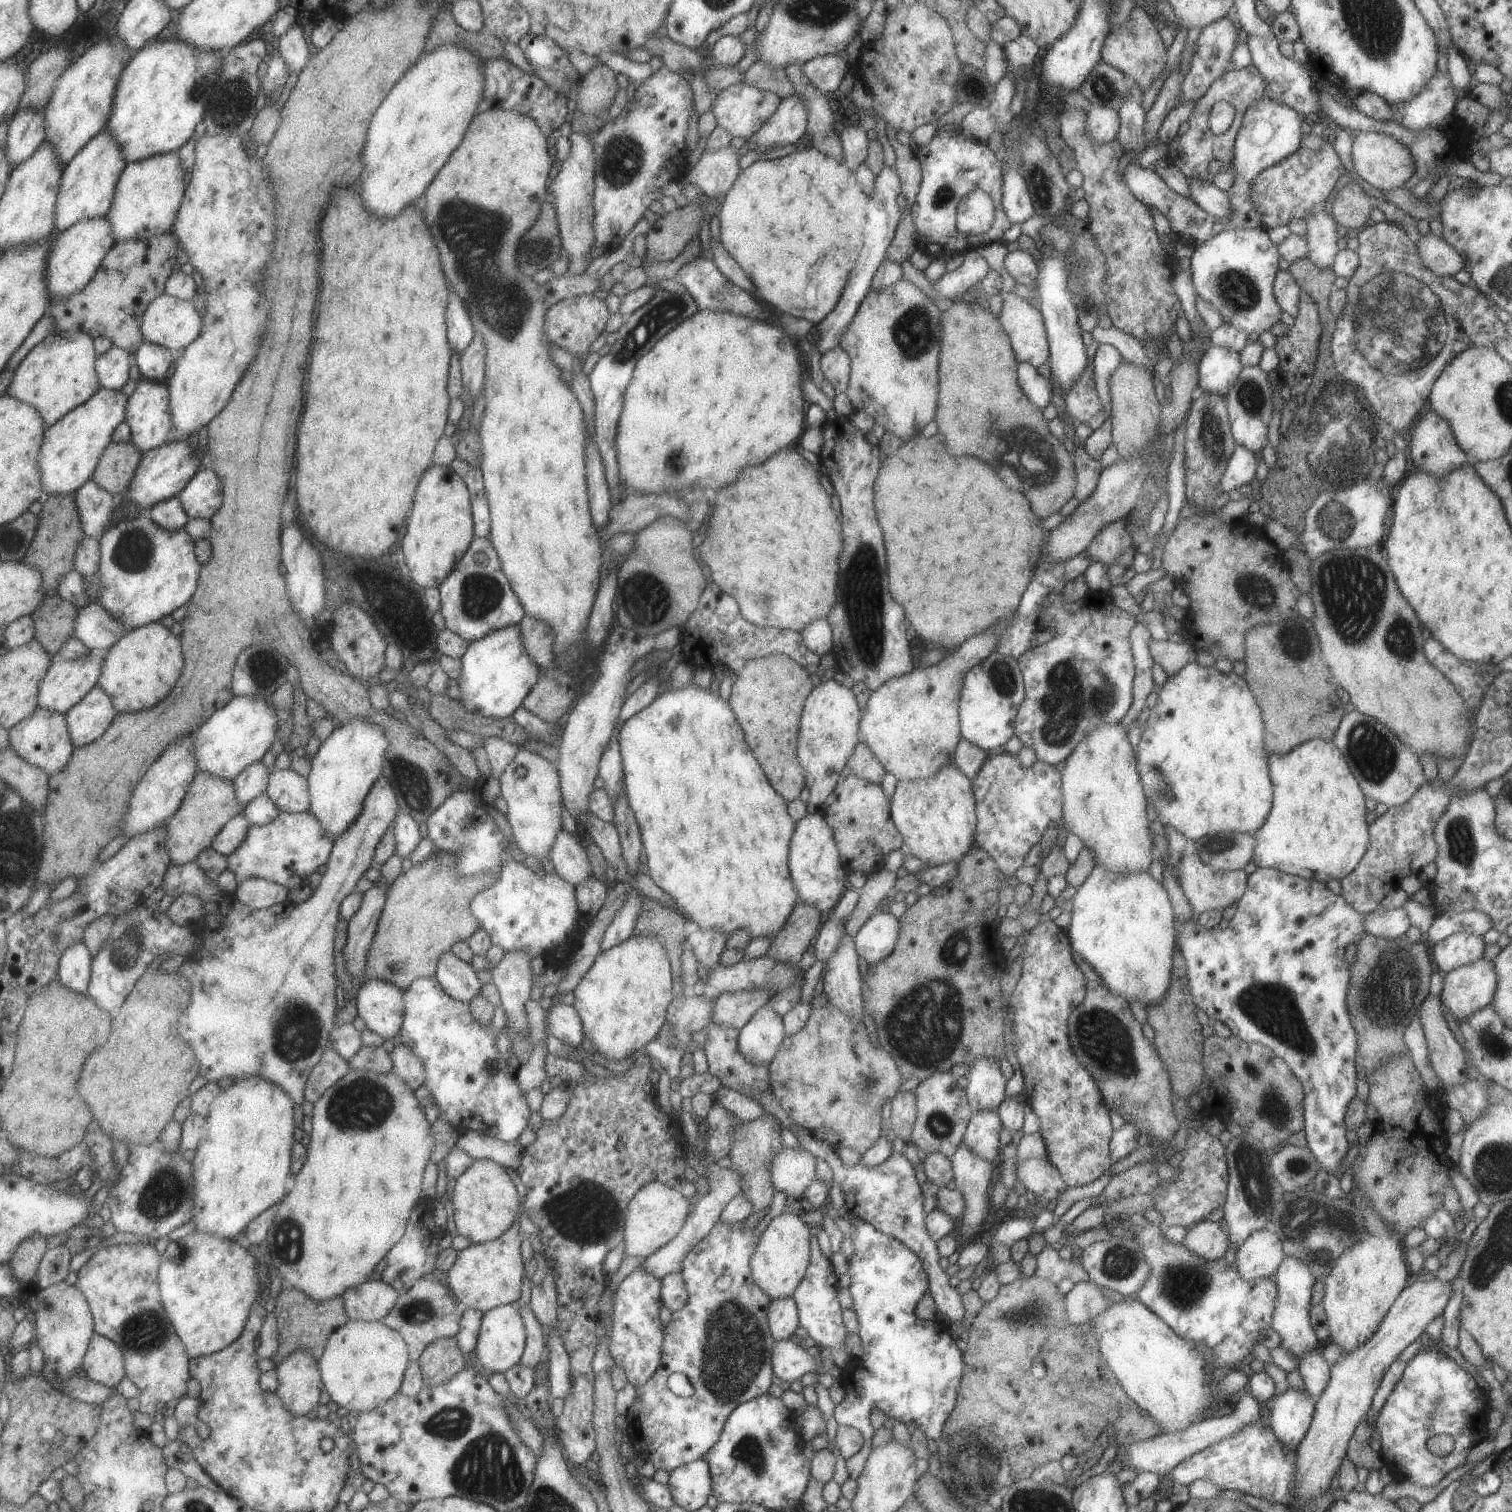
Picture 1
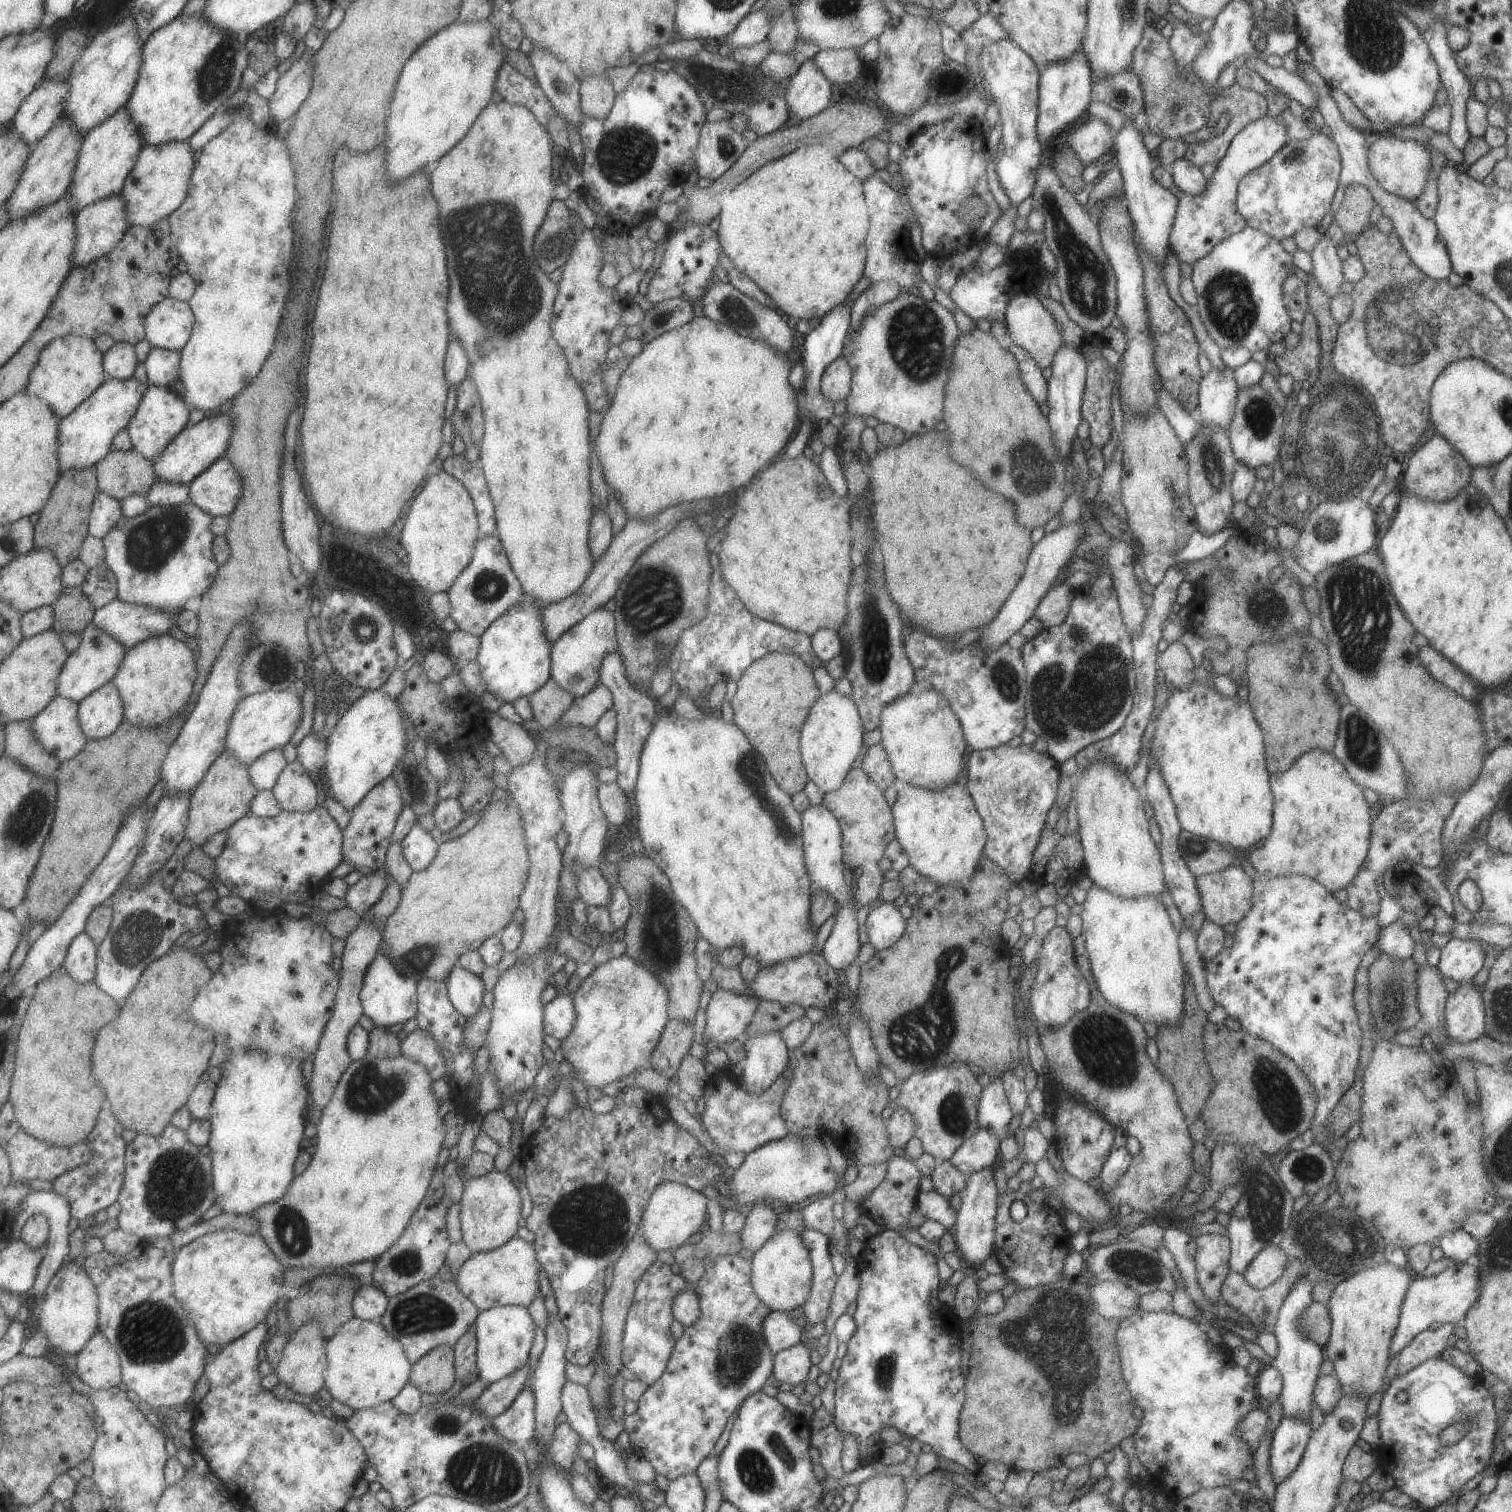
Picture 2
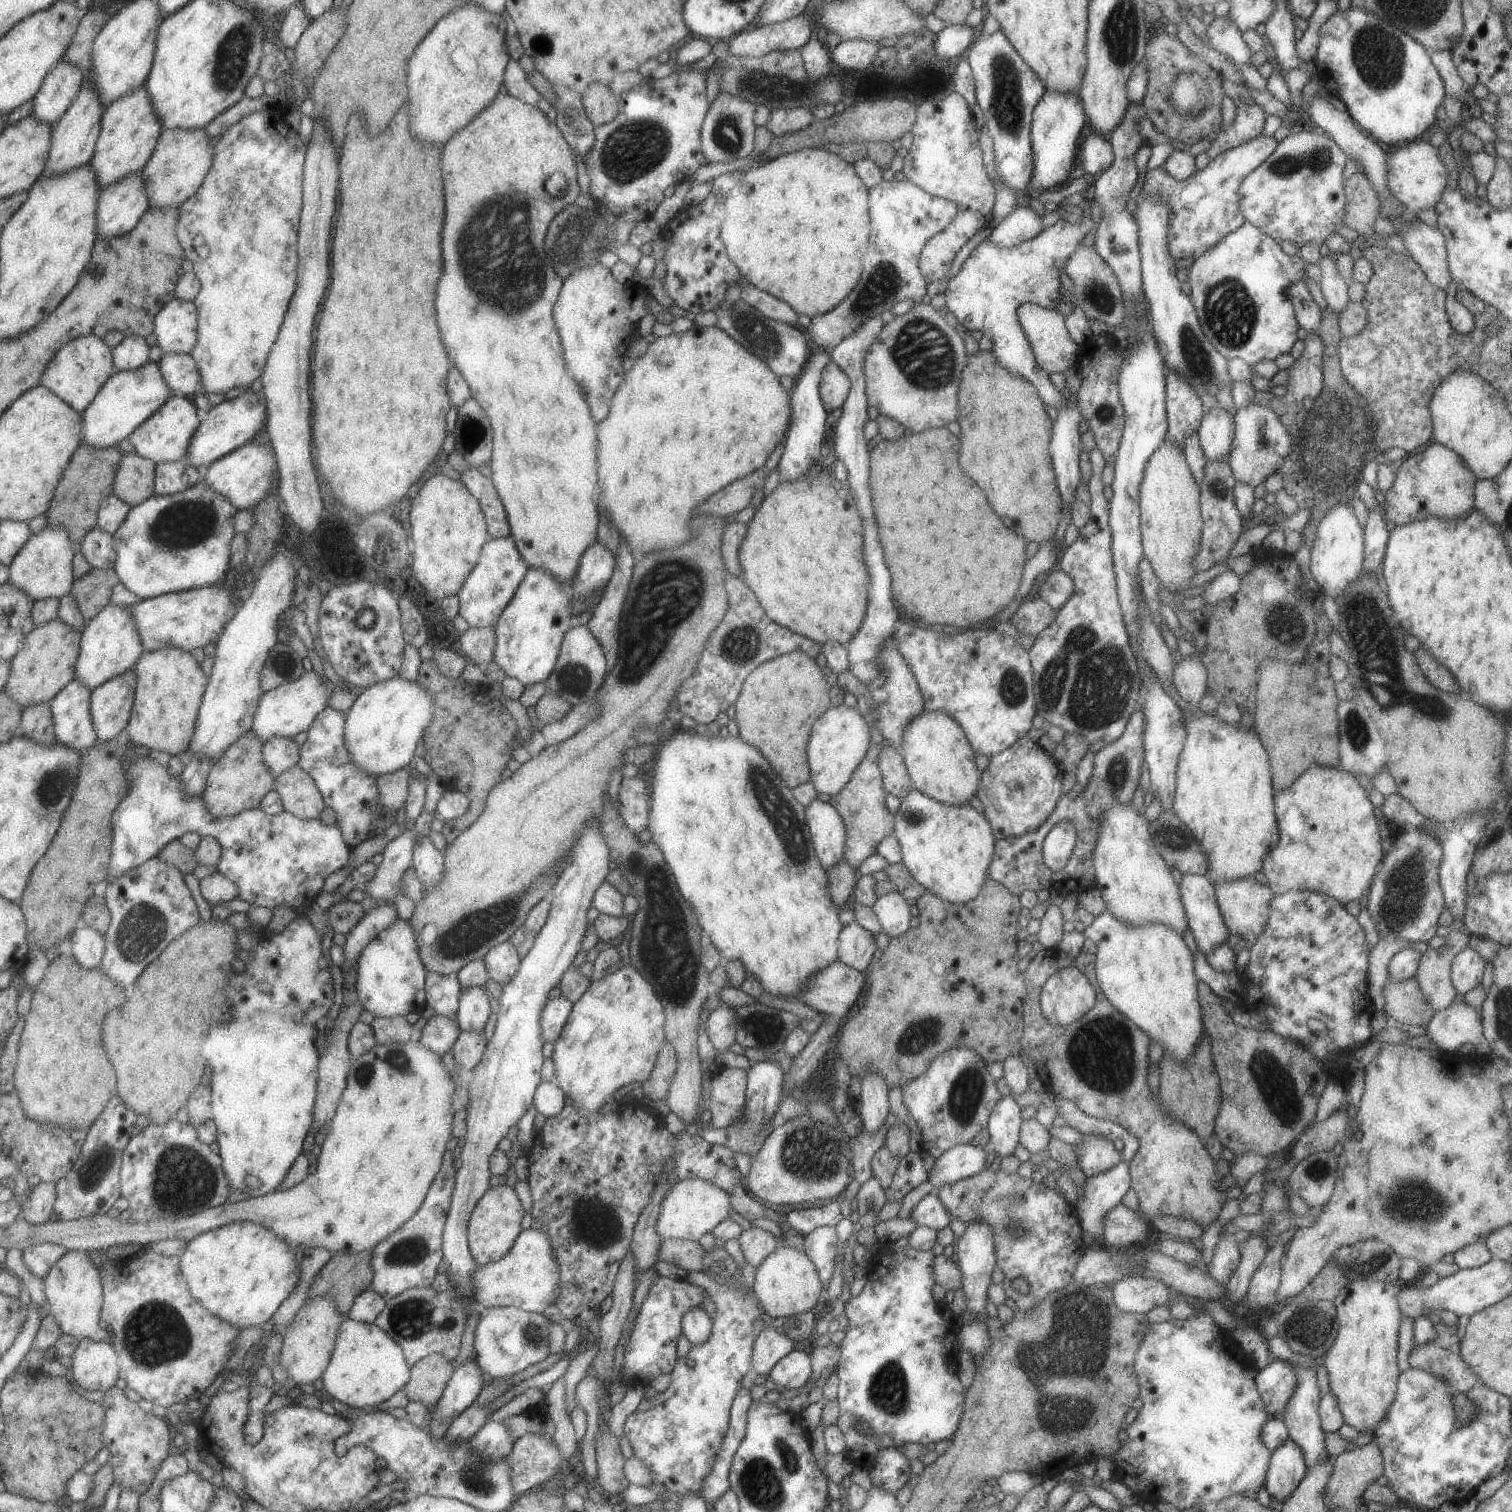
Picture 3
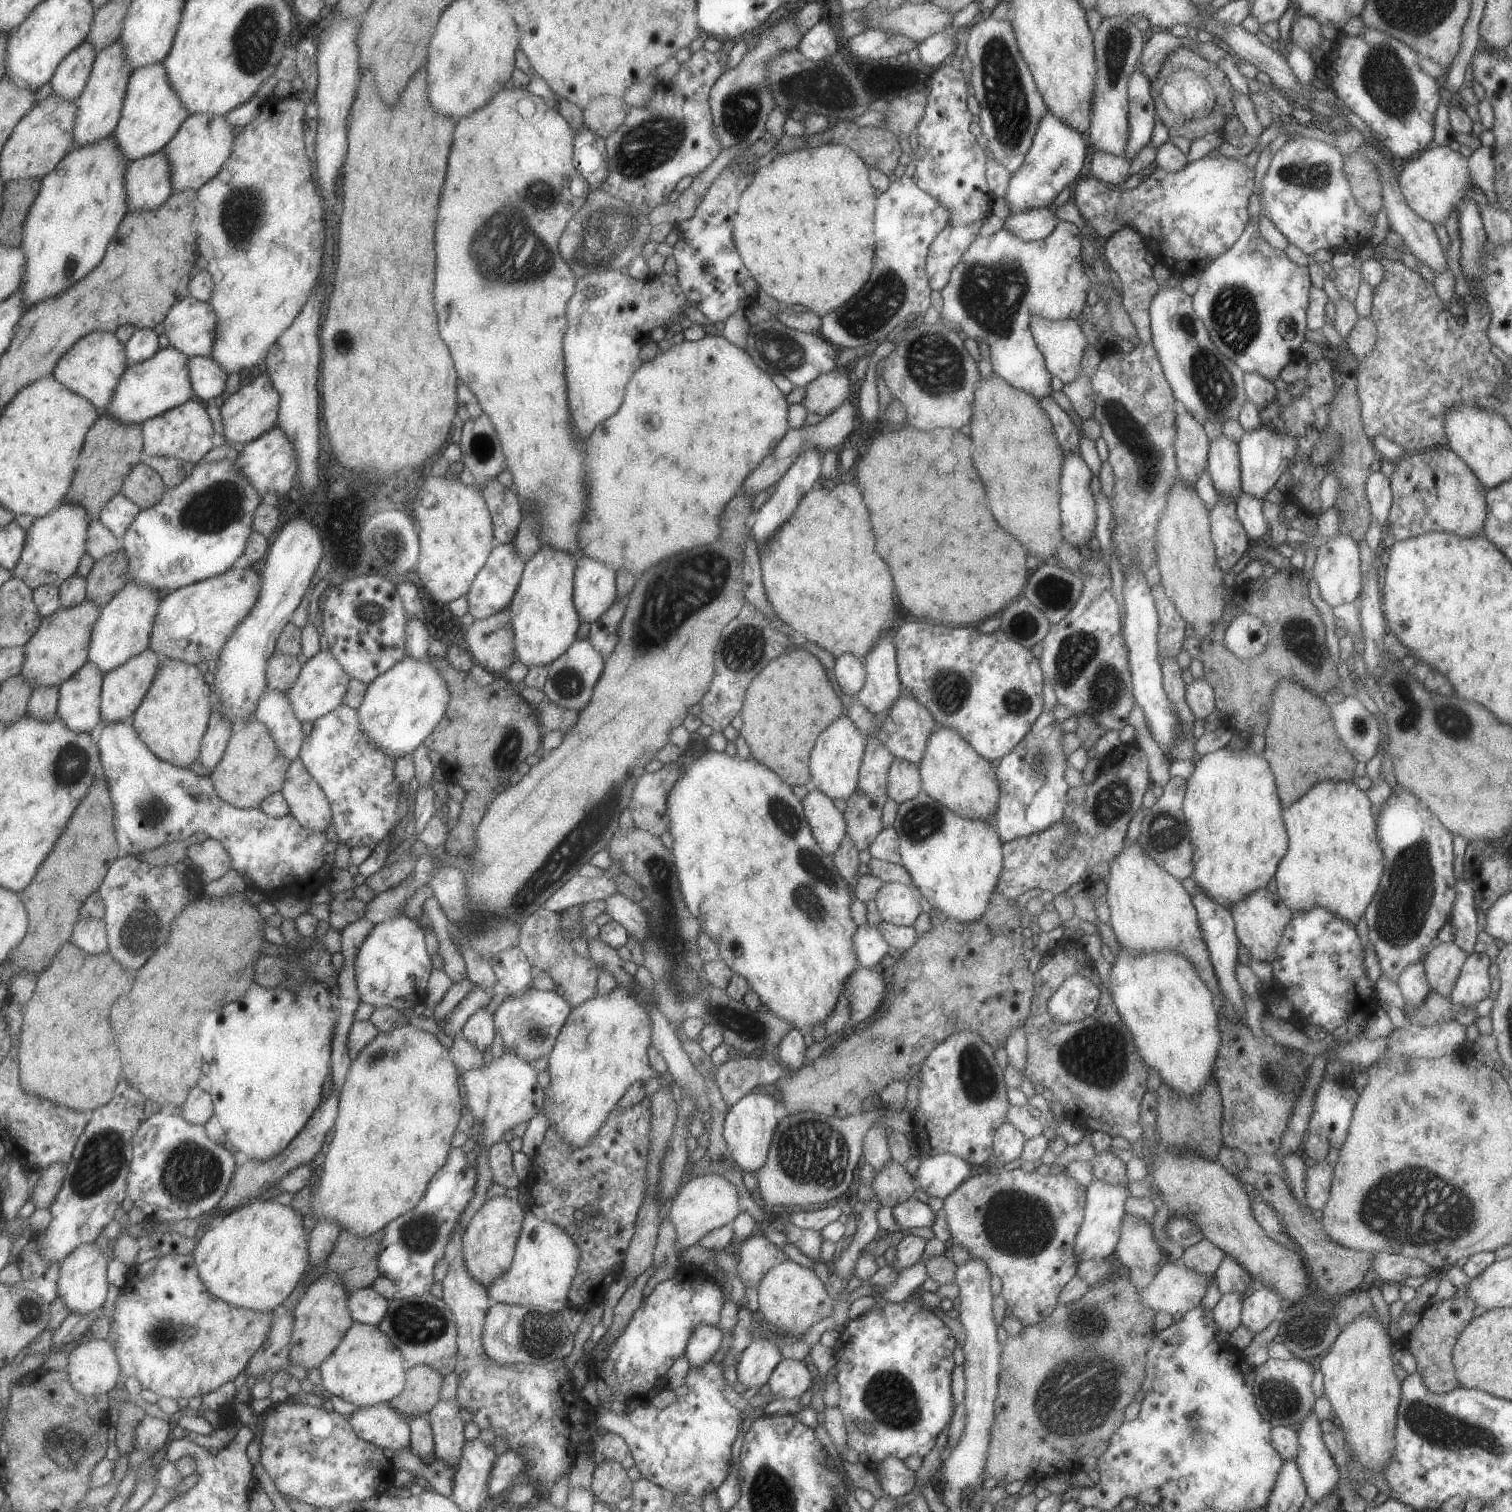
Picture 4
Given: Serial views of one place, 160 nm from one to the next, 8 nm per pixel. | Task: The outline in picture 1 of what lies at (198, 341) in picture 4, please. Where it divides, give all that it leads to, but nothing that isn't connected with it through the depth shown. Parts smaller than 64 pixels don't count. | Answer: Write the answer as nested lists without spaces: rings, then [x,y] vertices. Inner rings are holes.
[[[165,294],[153,298],[141,324],[146,341],[178,353],[196,341],[201,326],[193,301]]]

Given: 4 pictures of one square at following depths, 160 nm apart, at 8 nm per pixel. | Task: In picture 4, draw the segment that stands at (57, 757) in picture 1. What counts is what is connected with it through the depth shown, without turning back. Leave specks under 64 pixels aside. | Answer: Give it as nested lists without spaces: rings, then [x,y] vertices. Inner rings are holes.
[[[94,662],[74,674],[60,687],[58,714],[70,729],[89,731],[102,721],[104,672]]]

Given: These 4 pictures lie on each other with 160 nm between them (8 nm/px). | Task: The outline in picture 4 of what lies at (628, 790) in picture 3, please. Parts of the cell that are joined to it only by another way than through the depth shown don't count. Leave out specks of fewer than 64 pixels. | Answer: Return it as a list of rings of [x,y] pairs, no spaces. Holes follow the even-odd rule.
[[[667,763],[655,773],[642,774],[634,784],[627,808],[634,826],[656,837],[668,830],[666,798],[670,788],[682,777],[683,766]]]

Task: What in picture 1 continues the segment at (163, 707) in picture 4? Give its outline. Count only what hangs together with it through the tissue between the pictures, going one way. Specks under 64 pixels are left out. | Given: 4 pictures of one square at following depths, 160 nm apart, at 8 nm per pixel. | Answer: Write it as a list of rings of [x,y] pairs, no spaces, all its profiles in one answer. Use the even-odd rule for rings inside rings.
[[[159,621],[130,631],[104,653],[104,662],[98,686],[109,694],[119,713],[140,712],[156,706],[168,697],[184,669],[179,640]]]

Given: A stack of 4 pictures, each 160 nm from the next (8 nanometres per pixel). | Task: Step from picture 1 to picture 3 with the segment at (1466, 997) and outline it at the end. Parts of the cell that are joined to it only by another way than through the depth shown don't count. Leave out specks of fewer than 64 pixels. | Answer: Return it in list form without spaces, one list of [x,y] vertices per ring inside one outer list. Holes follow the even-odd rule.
[[[1464,1001],[1434,1012],[1426,1025],[1426,1035],[1444,1055],[1455,1055],[1463,1044],[1473,1045],[1476,1054],[1491,1055],[1483,1036],[1481,1016]]]

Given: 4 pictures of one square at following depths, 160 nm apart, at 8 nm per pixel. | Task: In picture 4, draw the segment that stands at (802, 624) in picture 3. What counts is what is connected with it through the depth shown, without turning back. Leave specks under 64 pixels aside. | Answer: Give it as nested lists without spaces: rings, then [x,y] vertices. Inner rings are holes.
[[[840,477],[837,480],[827,483],[819,482],[816,486],[811,487],[800,498],[794,513],[780,525],[780,529],[766,542],[759,551],[761,576],[763,588],[769,601],[773,607],[774,613],[795,632],[796,637],[801,640],[809,640],[815,642],[819,648],[827,650],[835,659],[843,653],[851,653],[856,657],[864,657],[874,645],[876,639],[883,635],[886,631],[891,632],[896,628],[897,604],[895,604],[895,594],[891,596],[891,574],[885,566],[885,562],[875,554],[873,550],[873,534],[871,534],[871,524],[869,524],[869,516],[867,516],[867,508],[861,500],[861,493],[855,485],[851,477]]]

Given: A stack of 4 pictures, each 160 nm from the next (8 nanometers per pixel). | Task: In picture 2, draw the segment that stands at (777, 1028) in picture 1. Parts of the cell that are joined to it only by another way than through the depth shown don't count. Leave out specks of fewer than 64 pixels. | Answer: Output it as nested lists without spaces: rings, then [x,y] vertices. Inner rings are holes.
[[[779,1031],[746,1034],[741,1039],[745,1058],[738,1080],[748,1093],[759,1095],[784,1072],[789,1050]]]

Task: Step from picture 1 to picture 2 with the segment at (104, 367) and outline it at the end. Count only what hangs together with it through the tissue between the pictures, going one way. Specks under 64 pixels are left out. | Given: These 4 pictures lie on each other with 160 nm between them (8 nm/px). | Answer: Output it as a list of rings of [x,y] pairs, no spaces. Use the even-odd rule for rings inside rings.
[[[115,342],[104,354],[104,365],[109,378],[130,379],[139,366],[135,345],[130,342]]]

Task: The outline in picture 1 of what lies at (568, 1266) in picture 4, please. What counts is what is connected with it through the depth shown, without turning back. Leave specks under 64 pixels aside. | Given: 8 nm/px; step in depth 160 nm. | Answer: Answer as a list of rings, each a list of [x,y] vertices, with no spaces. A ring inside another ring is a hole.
[[[515,1220],[512,1226],[491,1242],[471,1244],[457,1252],[453,1266],[447,1271],[446,1286],[463,1308],[485,1313],[500,1305],[514,1304],[520,1297],[524,1278],[520,1244],[527,1236]]]

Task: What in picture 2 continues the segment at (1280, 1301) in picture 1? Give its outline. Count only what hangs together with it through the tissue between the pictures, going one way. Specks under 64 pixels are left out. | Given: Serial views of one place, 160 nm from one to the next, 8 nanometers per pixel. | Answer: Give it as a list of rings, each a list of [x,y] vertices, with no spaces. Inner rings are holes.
[[[1307,1276],[1296,1279],[1279,1307],[1272,1332],[1277,1341],[1278,1353],[1271,1361],[1271,1366],[1278,1370],[1282,1378],[1282,1391],[1278,1396],[1282,1418],[1300,1419],[1304,1423],[1309,1421],[1309,1412],[1311,1412],[1311,1406],[1313,1406],[1314,1402],[1312,1392],[1317,1377],[1320,1375],[1319,1366],[1323,1362],[1320,1346],[1311,1342],[1303,1333],[1297,1330],[1297,1319],[1301,1316],[1302,1310],[1305,1310],[1305,1307],[1309,1306],[1312,1301],[1312,1283],[1306,1278]]]

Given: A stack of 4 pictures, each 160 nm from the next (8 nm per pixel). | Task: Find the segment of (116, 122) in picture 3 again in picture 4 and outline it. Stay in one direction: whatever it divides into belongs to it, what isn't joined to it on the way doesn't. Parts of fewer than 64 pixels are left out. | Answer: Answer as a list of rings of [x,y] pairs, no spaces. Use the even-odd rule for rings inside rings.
[[[163,63],[142,66],[134,70],[125,102],[119,126],[113,135],[116,136],[119,148],[130,162],[163,149],[190,114],[181,104],[176,90],[173,90]]]

